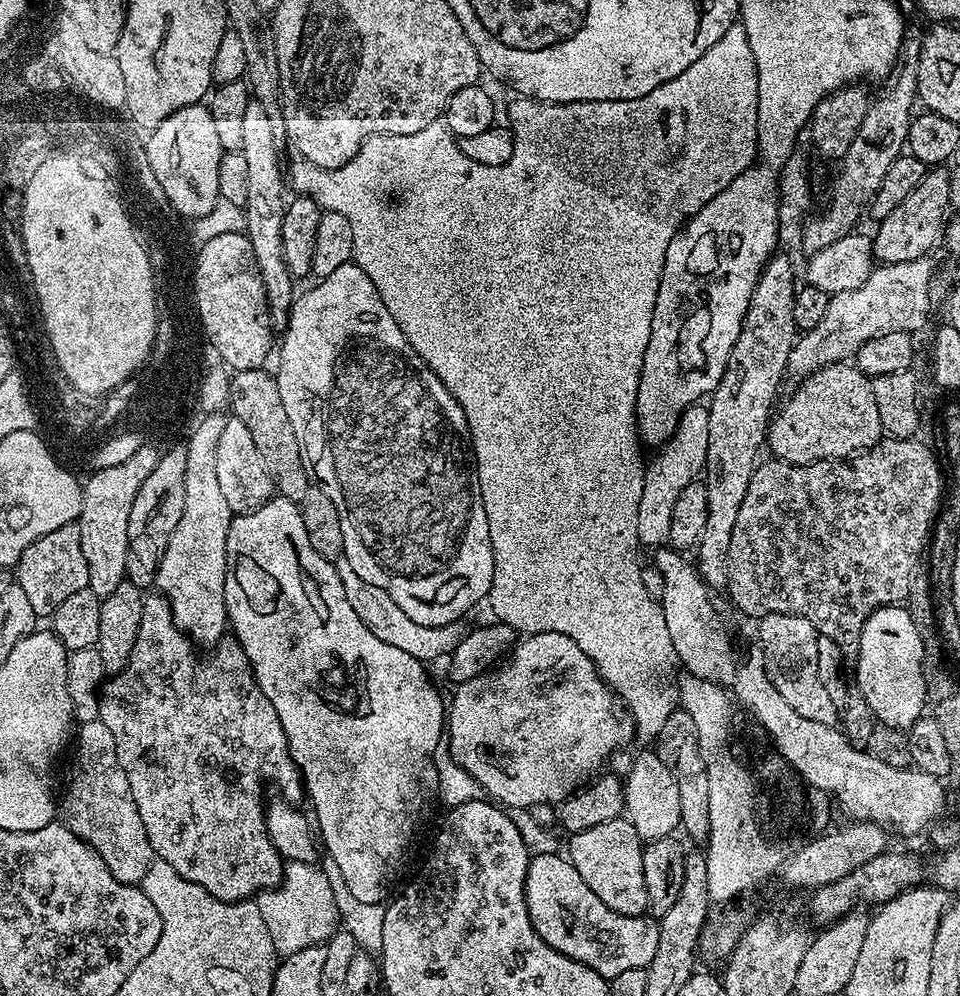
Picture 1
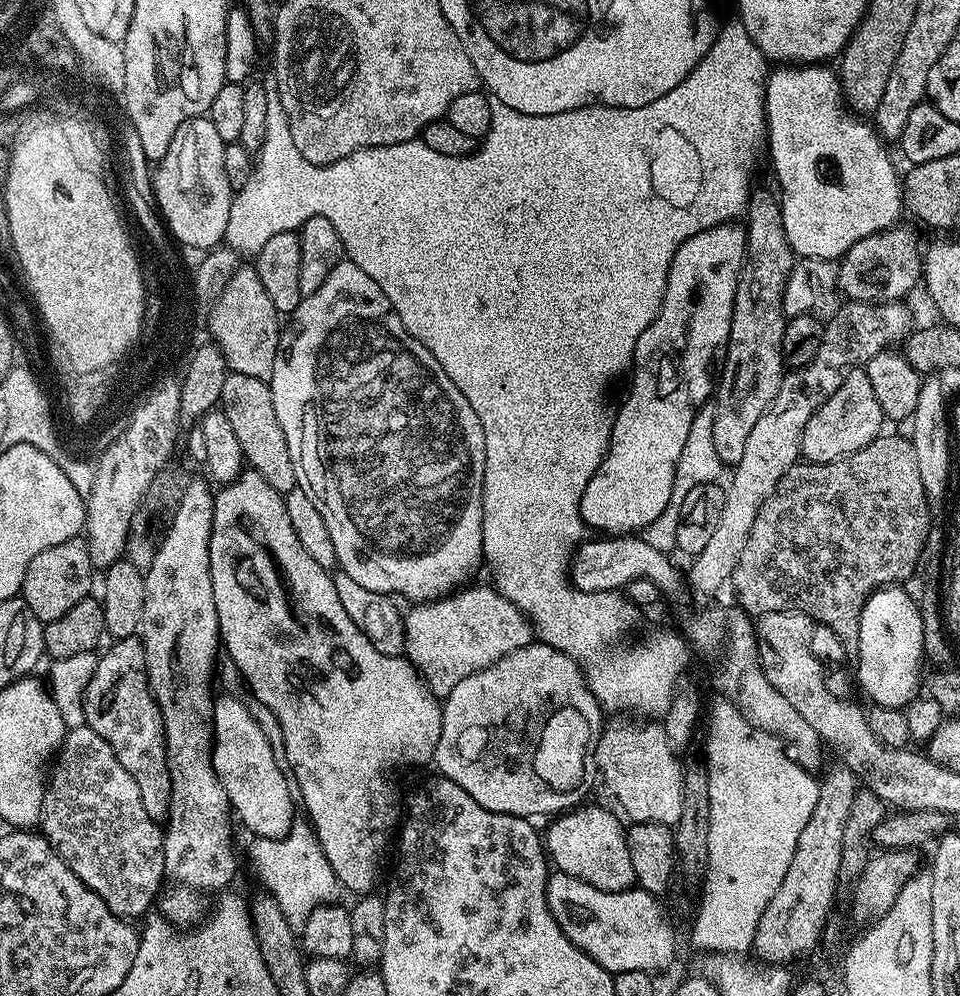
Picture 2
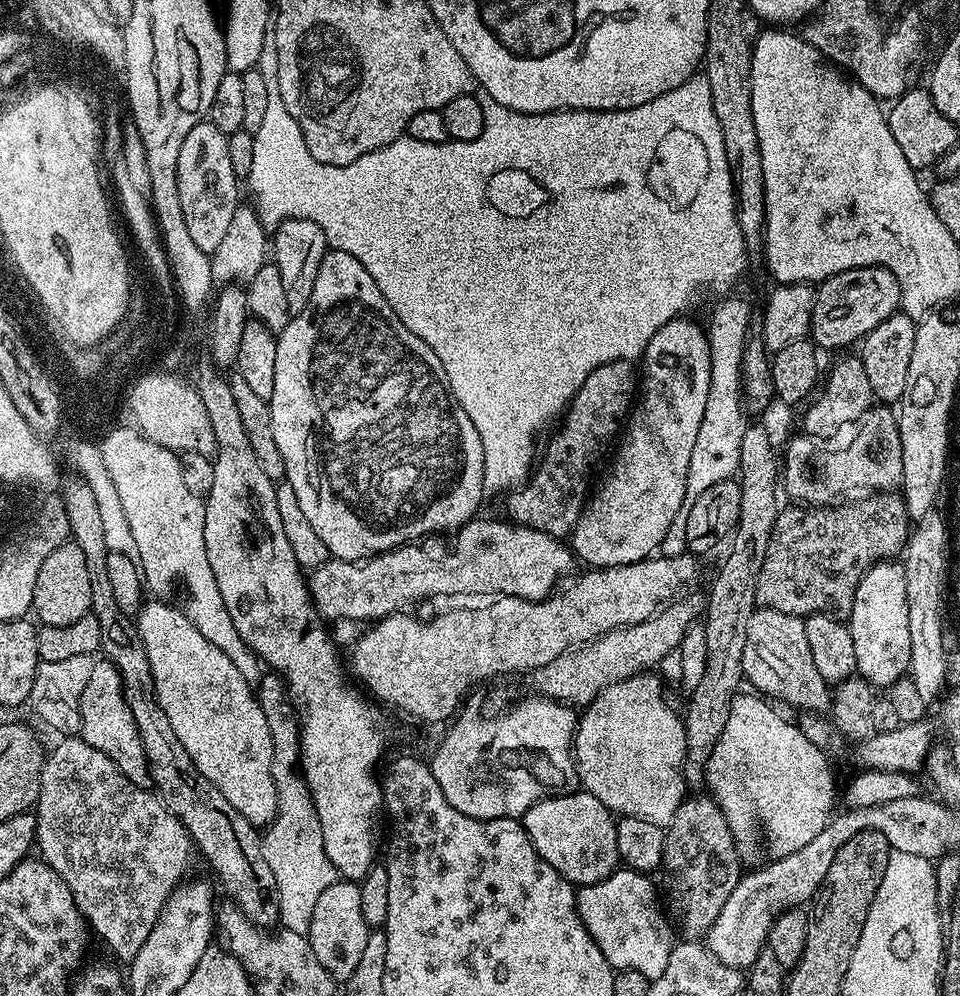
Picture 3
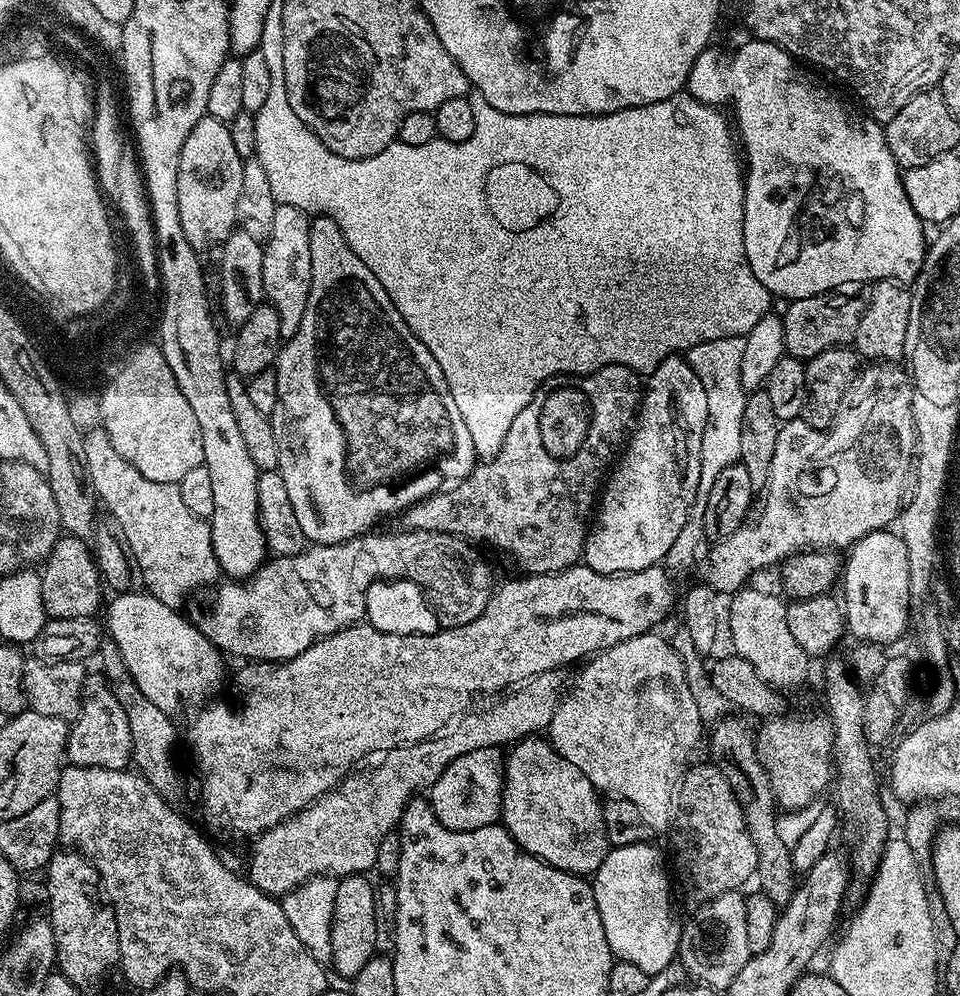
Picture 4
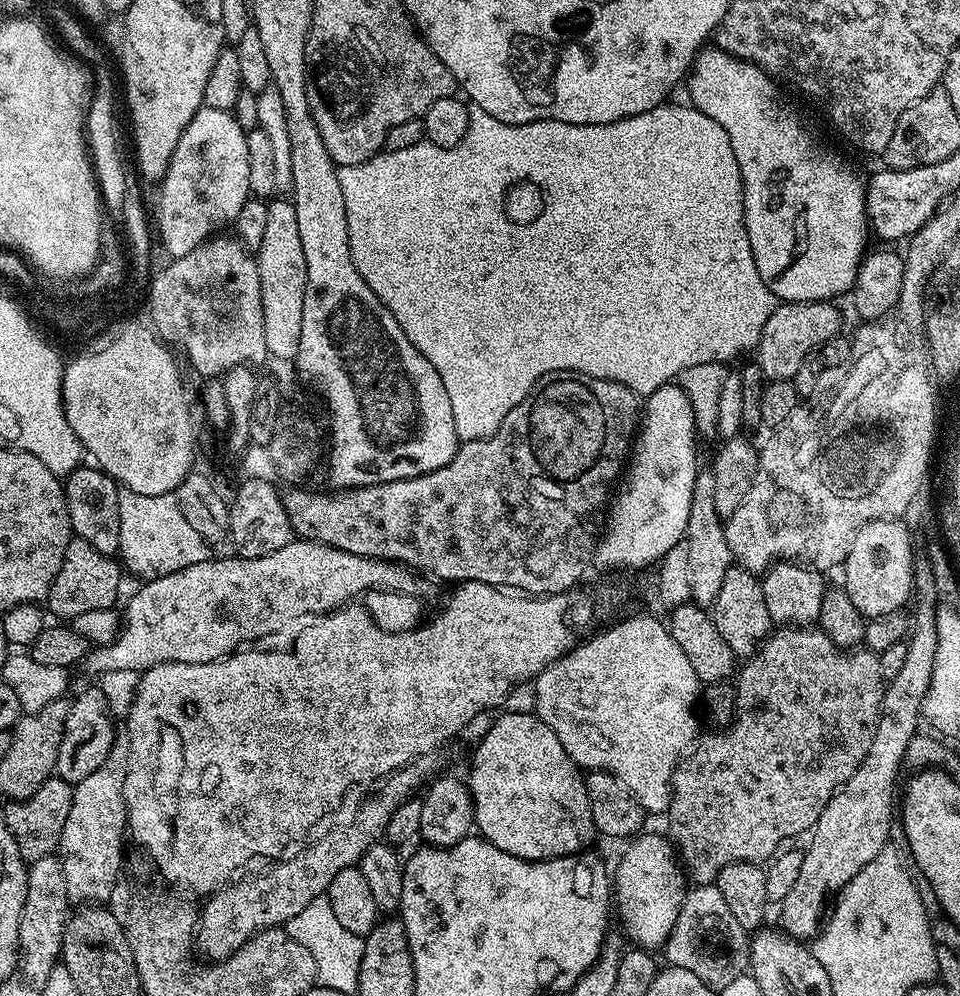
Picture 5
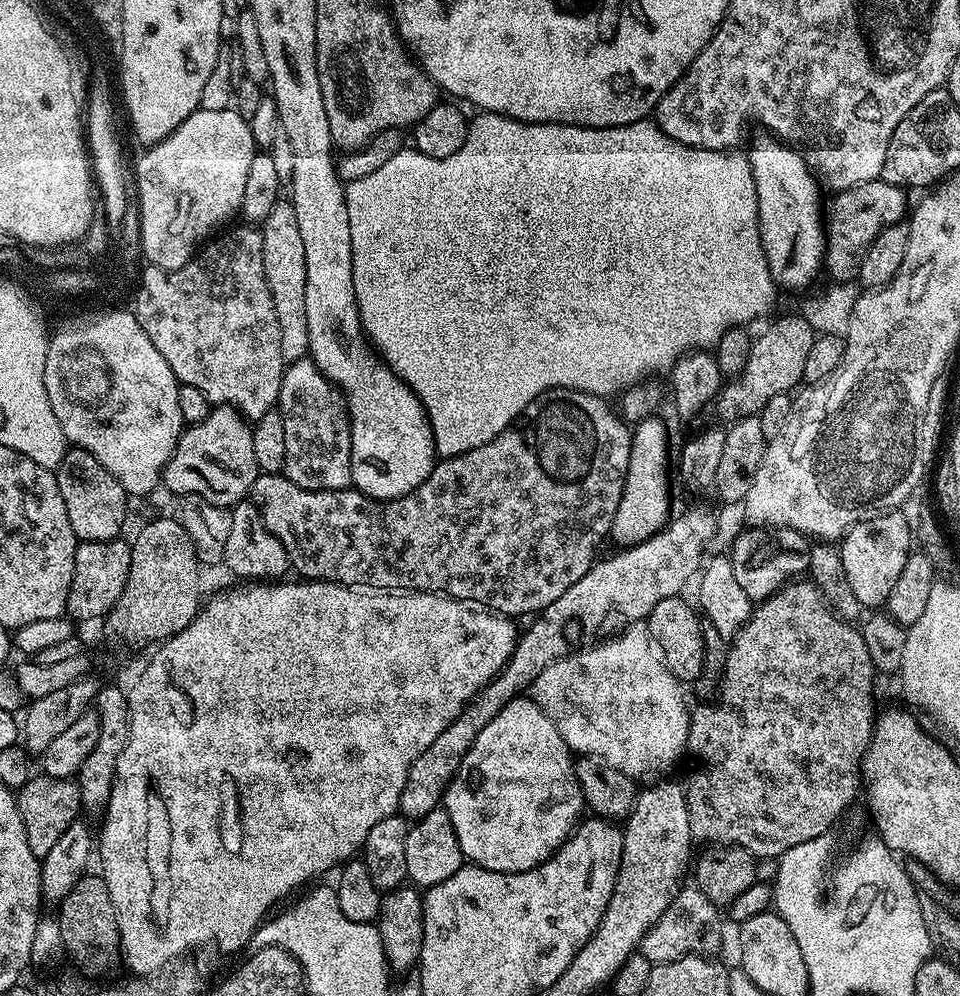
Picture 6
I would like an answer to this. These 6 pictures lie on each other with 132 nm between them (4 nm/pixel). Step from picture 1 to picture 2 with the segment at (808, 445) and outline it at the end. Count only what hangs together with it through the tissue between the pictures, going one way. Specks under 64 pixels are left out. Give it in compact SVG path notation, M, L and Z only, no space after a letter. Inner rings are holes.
M863 367L845 371L842 386L822 402L822 406L812 415L810 422L806 422L800 455L807 463L825 464L834 462L843 456L854 454L881 435L880 428L886 424L886 417L882 414L882 406L878 406L878 397L870 387L870 378Z

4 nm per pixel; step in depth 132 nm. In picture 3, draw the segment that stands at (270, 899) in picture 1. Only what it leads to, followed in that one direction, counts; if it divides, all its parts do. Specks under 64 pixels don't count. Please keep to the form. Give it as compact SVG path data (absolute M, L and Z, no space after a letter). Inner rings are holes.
M265 671L255 687L256 700L262 714L266 714L266 726L270 726L272 761L270 770L278 794L278 810L271 824L263 829L260 845L266 854L266 863L274 870L274 882L278 882L280 899L280 924L307 936L310 918L314 918L314 906L326 886L336 883L338 873L326 856L322 838L322 826L314 798L308 783L298 771L300 762L300 717L292 699L288 696L288 685L277 672Z

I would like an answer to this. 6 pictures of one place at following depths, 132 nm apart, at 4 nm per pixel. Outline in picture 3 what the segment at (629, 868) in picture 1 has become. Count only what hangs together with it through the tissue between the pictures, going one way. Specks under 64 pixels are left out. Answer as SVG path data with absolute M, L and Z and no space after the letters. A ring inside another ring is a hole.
M583 790L546 798L534 806L530 806L530 810L526 810L526 814L522 818L524 829L534 846L534 850L538 850L542 859L550 862L550 866L554 866L554 870L558 870L558 874L565 876L573 886L597 884L621 867L622 861L618 854L618 838L616 837L616 821L617 817L606 805L598 802L598 798L594 798L594 794Z

